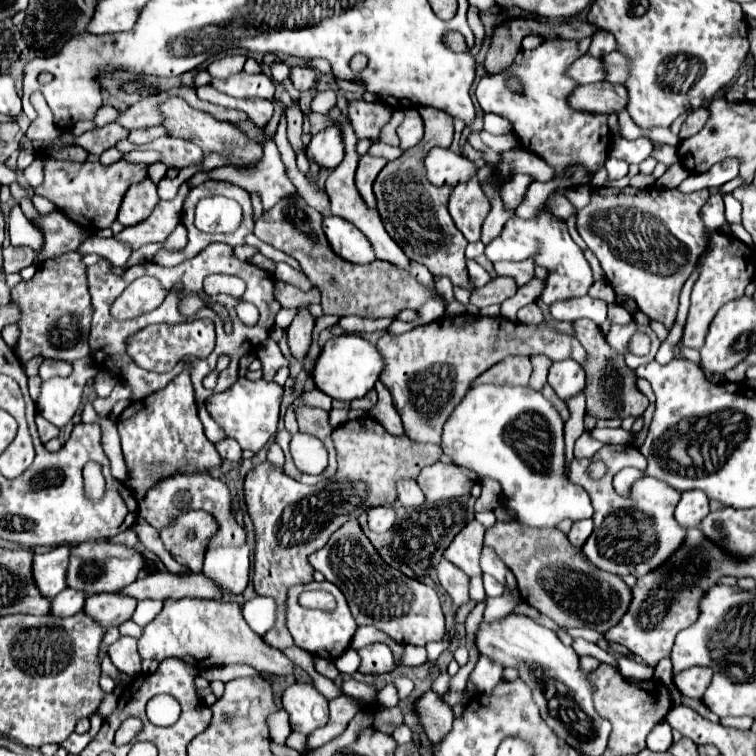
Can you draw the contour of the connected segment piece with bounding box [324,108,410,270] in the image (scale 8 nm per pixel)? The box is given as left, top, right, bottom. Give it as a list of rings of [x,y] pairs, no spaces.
[[[332,108],[330,116],[332,116],[332,120],[344,130],[344,144],[346,144],[346,156],[344,156],[342,164],[332,170],[332,174],[326,178],[326,184],[324,184],[324,190],[326,190],[328,198],[330,198],[330,210],[332,210],[332,214],[334,214],[334,216],[340,216],[340,218],[352,222],[356,228],[360,228],[360,230],[368,236],[368,240],[372,242],[378,260],[386,260],[386,262],[396,264],[396,266],[402,268],[402,270],[410,270],[410,260],[408,260],[408,256],[400,250],[400,246],[398,246],[398,244],[390,238],[390,234],[386,232],[378,208],[376,208],[376,206],[370,208],[370,206],[362,200],[360,192],[356,190],[354,176],[356,176],[356,166],[358,166],[358,158],[360,158],[360,156],[356,154],[356,142],[358,142],[358,140],[356,140],[356,136],[352,134],[352,126],[350,126],[348,120],[340,114],[338,108]]]

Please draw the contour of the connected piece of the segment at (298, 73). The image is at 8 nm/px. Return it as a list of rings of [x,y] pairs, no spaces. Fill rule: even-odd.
[[[296,66],[294,68],[294,86],[304,92],[304,90],[312,90],[318,86],[318,76],[312,68],[300,68]]]

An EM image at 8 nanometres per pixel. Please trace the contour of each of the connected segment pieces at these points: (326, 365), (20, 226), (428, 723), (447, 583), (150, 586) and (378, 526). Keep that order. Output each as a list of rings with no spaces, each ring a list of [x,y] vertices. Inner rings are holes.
[[[342,334],[326,342],[322,354],[316,360],[312,378],[316,382],[316,388],[328,394],[330,398],[350,402],[354,398],[364,398],[378,382],[382,370],[384,370],[384,358],[378,352],[376,344],[358,334]]]
[[[14,204],[8,216],[8,234],[10,234],[12,246],[36,248],[39,242],[39,249],[42,247],[42,233],[32,225],[31,221],[24,216],[20,204]]]
[[[428,690],[422,698],[418,698],[416,712],[432,744],[440,744],[446,738],[446,734],[452,730],[454,712],[448,704],[442,702],[440,694]]]
[[[442,558],[438,564],[438,579],[442,588],[450,594],[456,608],[468,604],[468,576],[460,568],[452,566],[448,560]]]
[[[154,572],[146,578],[140,578],[124,588],[124,594],[132,594],[132,598],[146,600],[166,600],[166,598],[204,598],[204,600],[222,600],[224,592],[222,588],[204,576],[202,572],[184,572],[184,574],[172,574],[172,572]]]
[[[378,506],[368,512],[368,524],[374,532],[386,532],[396,522],[396,510],[392,506]]]

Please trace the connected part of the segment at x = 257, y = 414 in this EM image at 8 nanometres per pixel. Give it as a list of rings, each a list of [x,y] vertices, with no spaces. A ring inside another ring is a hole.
[[[238,378],[236,384],[232,384],[224,394],[212,394],[212,398],[208,398],[206,402],[206,408],[212,418],[226,430],[226,434],[242,446],[242,450],[258,452],[276,434],[282,392],[284,388],[276,382],[250,382],[248,378]]]

